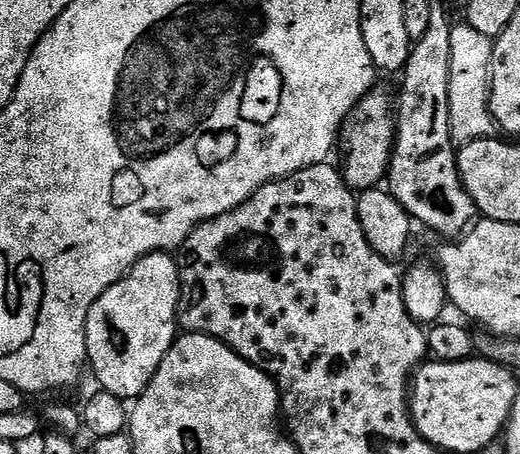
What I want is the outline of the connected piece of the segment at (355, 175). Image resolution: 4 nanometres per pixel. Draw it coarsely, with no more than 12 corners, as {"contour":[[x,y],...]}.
{"contour":[[371,91],[346,117],[347,185],[381,186],[394,155],[396,109]]}

